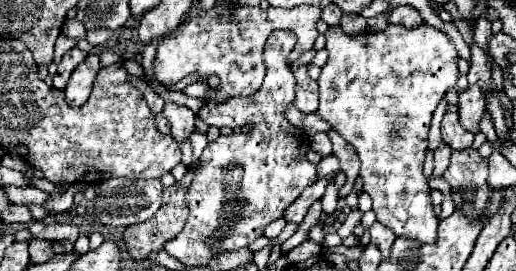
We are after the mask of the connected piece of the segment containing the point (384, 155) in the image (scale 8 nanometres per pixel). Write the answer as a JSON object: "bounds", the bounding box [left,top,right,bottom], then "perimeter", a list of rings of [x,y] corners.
{"bounds":[319,25,459,243],"perimeter":[[[389,25],[385,31],[379,31],[379,33],[361,33],[361,35],[355,35],[355,37],[349,37],[341,31],[341,27],[329,27],[327,33],[327,51],[329,51],[329,59],[323,67],[323,73],[319,77],[319,115],[347,141],[351,143],[359,157],[361,157],[361,177],[363,177],[363,191],[373,199],[373,211],[377,215],[377,221],[391,227],[395,231],[395,235],[403,235],[403,237],[409,237],[409,239],[417,239],[421,243],[435,243],[437,241],[437,225],[439,225],[439,219],[435,217],[433,213],[433,203],[431,203],[431,187],[427,183],[427,177],[423,175],[423,161],[425,161],[425,151],[427,151],[427,133],[429,133],[429,123],[431,123],[431,117],[433,117],[433,111],[435,107],[439,105],[439,101],[443,99],[445,91],[451,89],[457,79],[459,79],[459,71],[457,71],[457,49],[453,45],[453,41],[439,29],[431,27],[431,25],[419,25],[419,27],[401,27],[401,25]]]}

